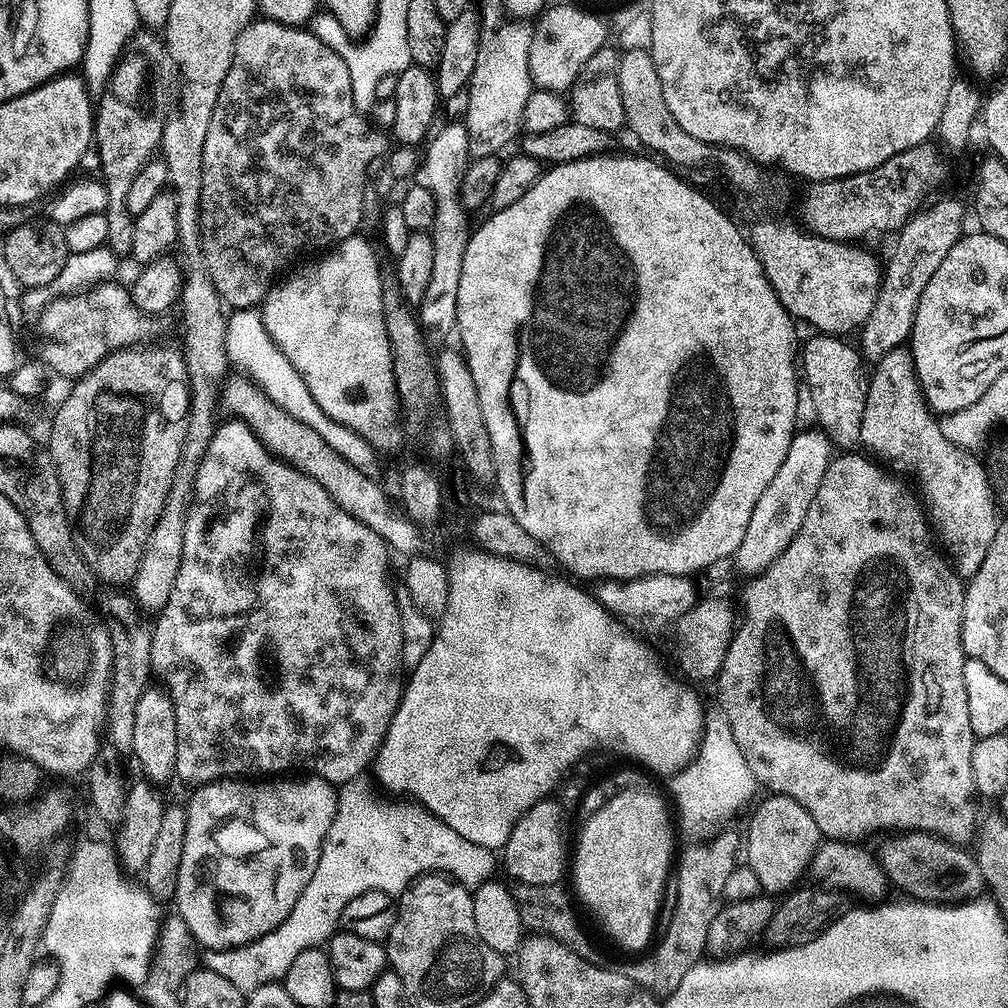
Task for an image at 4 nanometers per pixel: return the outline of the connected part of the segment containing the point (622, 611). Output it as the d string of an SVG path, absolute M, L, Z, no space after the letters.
M654 574L653 576L639 576L633 580L605 580L594 589L594 596L609 616L616 617L625 629L636 628L664 628L675 625L676 620L682 618L698 601L693 581L686 576L674 574Z

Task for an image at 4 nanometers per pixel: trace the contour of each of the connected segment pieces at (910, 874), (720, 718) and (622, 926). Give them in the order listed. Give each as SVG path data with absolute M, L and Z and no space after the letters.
M920 829L898 830L880 839L876 857L889 883L900 888L903 895L928 903L958 902L983 887L981 868L975 855L959 844L952 844L930 832Z
M723 714L709 715L705 719L704 735L700 737L696 755L671 777L670 783L675 815L678 820L680 815L684 824L714 824L724 820L738 811L758 788L750 766L746 766L746 758L742 758L742 750L738 750L728 717Z
M636 788L629 792L617 791L616 795L610 798L610 802L606 802L606 806L598 810L598 814L583 821L584 829L580 832L580 841L574 844L576 892L584 899L585 906L604 923L605 930L628 952L643 953L657 935L656 915L659 914L660 903L664 900L664 883L667 880L669 883L670 869L674 864L673 817L666 800L665 804L662 797L655 796L652 792L639 792Z

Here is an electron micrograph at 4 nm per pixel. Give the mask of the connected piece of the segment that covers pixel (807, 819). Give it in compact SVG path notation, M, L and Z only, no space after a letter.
M765 795L765 800L752 812L748 820L746 836L746 866L758 874L761 889L768 894L787 893L801 883L800 875L809 871L812 855L822 843L818 822L802 806L789 796Z

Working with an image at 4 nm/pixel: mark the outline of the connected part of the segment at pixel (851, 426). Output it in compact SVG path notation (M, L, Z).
M812 334L808 341L802 344L802 380L810 386L814 394L817 421L828 433L833 445L840 450L852 450L860 444L859 430L862 429L862 410L866 406L866 394L868 393L869 377L864 376L865 361L861 353L855 347L848 345L847 339L827 334Z

